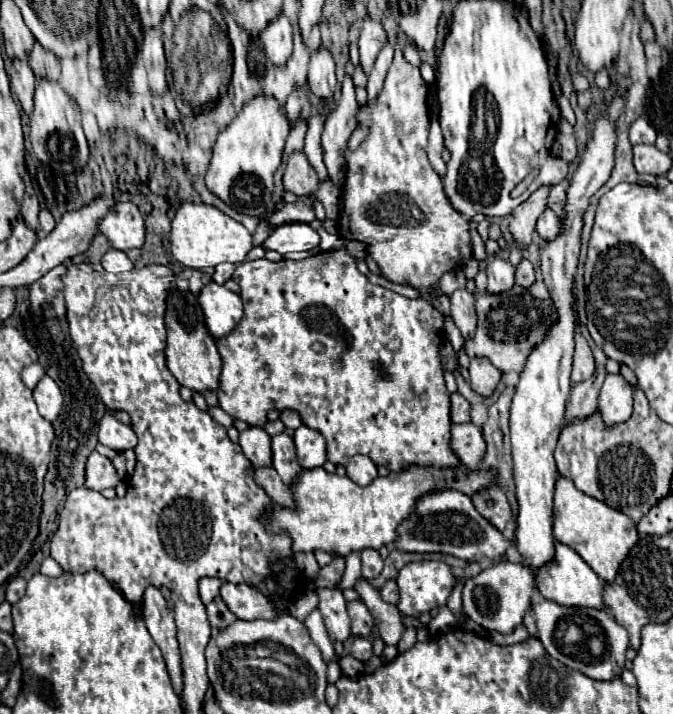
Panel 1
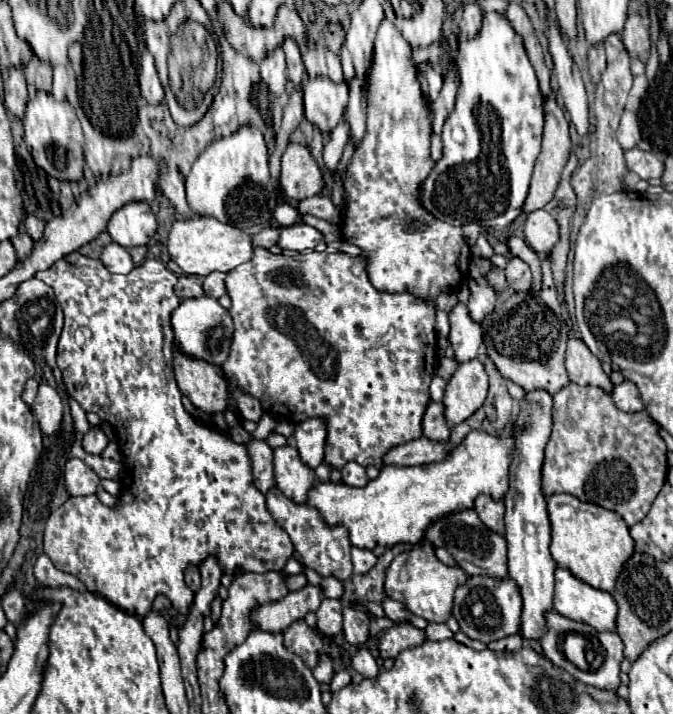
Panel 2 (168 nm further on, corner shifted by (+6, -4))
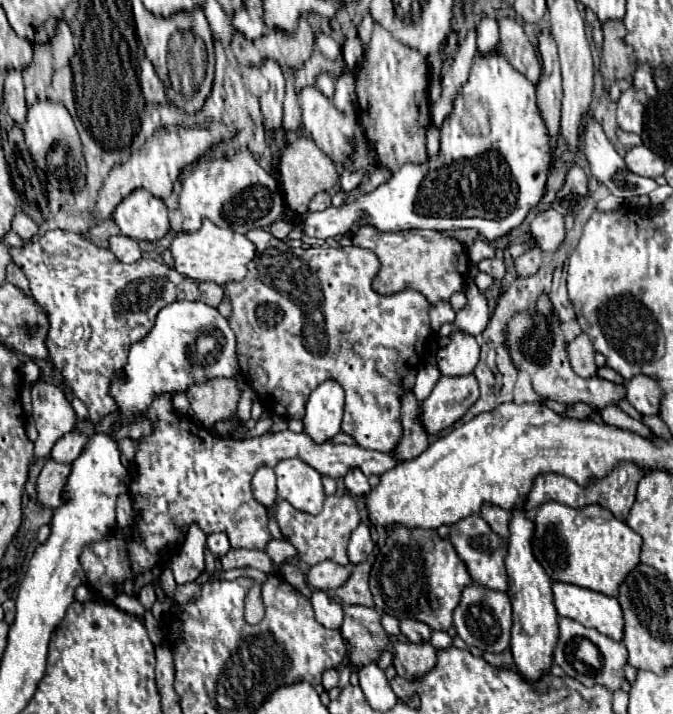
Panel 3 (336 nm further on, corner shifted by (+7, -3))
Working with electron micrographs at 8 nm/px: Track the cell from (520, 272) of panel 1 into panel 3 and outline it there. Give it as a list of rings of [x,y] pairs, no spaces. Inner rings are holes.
[[[533,247],[529,251],[525,251],[521,257],[515,259],[515,269],[521,277],[529,277],[529,275],[535,275],[541,267],[541,257],[543,257],[543,251],[539,247]]]

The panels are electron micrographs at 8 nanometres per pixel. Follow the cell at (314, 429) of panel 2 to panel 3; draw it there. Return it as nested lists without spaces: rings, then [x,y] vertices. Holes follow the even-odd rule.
[[[327,379],[323,381],[307,401],[307,415],[303,417],[305,431],[315,443],[329,441],[341,431],[343,419],[343,387]]]

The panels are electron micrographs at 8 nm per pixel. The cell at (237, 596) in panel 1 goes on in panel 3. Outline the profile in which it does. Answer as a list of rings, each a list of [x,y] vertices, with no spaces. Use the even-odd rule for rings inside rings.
[[[321,561],[317,565],[313,565],[307,573],[307,583],[313,589],[321,589],[321,591],[331,591],[337,587],[345,585],[345,579],[349,579],[349,571],[353,571],[353,563],[347,565],[339,565],[333,561]]]

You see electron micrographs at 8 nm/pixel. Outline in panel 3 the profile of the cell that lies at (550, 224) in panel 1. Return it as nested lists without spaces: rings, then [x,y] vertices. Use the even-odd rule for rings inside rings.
[[[549,209],[541,215],[535,215],[535,219],[531,223],[531,233],[533,233],[539,249],[543,249],[545,253],[555,253],[557,247],[565,239],[563,215],[553,209]]]

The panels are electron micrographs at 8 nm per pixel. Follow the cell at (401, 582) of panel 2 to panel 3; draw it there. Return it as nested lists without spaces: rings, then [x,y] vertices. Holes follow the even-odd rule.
[[[393,527],[379,547],[369,577],[369,589],[377,609],[399,621],[417,619],[437,631],[447,631],[453,625],[453,611],[461,601],[461,591],[469,583],[473,579],[449,537],[439,539],[435,529],[421,527]]]

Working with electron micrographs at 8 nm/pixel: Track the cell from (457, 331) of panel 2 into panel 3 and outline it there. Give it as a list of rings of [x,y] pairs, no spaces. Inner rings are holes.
[[[451,333],[451,343],[437,351],[437,369],[441,375],[457,377],[469,375],[479,361],[479,345],[475,337],[465,333]]]

